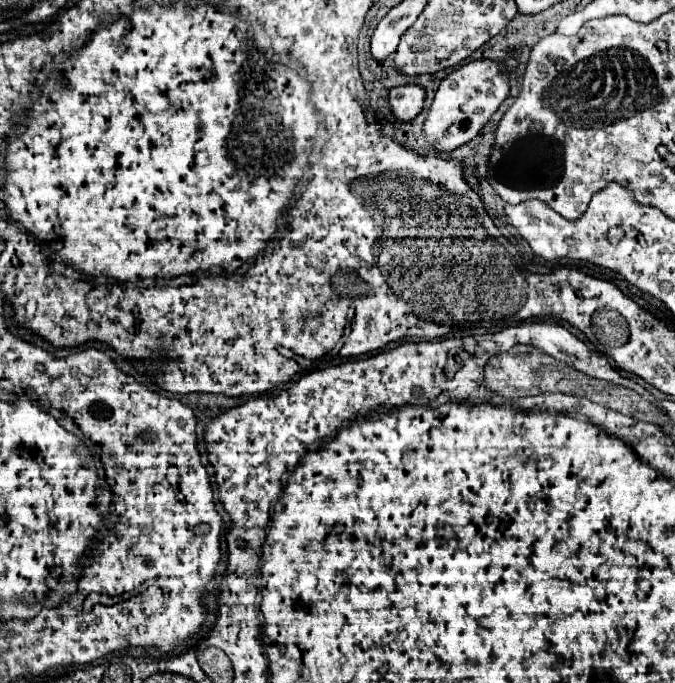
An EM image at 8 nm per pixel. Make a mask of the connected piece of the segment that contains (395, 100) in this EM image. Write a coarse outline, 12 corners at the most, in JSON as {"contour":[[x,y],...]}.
{"contour":[[393,88],[389,102],[397,120],[413,120],[423,110],[425,88]]}

